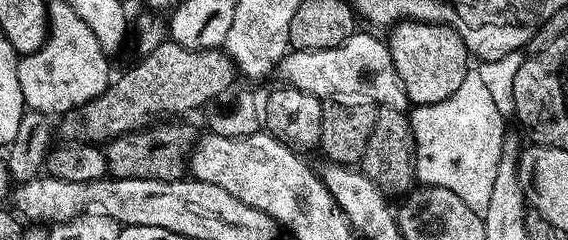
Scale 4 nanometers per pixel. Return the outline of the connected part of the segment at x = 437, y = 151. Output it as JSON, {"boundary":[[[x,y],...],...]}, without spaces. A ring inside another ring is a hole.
{"boundary":[[[470,71],[448,99],[417,105],[410,116],[416,144],[416,181],[420,185],[437,185],[446,191],[454,191],[466,207],[484,214],[490,204],[494,175],[498,173],[498,163],[504,152],[506,130],[500,105],[483,75]]]}

